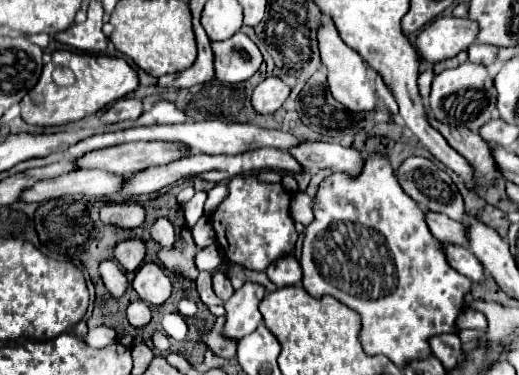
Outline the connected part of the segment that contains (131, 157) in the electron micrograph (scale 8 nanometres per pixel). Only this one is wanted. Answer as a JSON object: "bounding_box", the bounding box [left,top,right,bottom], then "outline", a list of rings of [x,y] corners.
{"bounding_box":[75,141,185,175],"outline":[[[149,141],[149,143],[121,143],[113,147],[105,147],[101,151],[89,151],[83,157],[75,159],[75,165],[79,169],[115,169],[107,171],[113,175],[131,175],[133,171],[141,171],[141,167],[151,165],[165,165],[173,159],[181,159],[181,151],[185,145],[181,143],[161,143],[161,141]]]}

